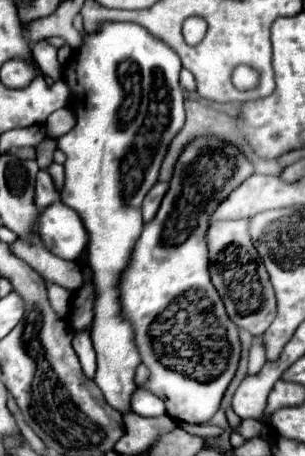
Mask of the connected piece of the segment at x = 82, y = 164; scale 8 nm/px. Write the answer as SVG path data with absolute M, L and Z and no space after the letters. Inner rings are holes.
M105 21L101 23L99 31L93 31L89 35L83 31L81 47L73 53L73 59L66 65L64 72L64 80L71 94L69 109L77 115L77 125L73 131L65 133L57 141L57 147L67 155L61 203L75 209L83 219L85 229L89 231L87 263L93 269L93 281L99 295L95 301L95 321L91 331L93 347L97 351L95 383L103 391L105 401L123 415L131 413L131 397L137 391L135 369L141 363L141 357L133 343L131 325L125 319L121 319L115 283L119 271L127 263L131 247L141 235L143 197L157 183L159 167L169 149L169 143L185 123L179 71L181 71L181 59L177 57L177 53L161 39L149 35L145 27L137 23Z

